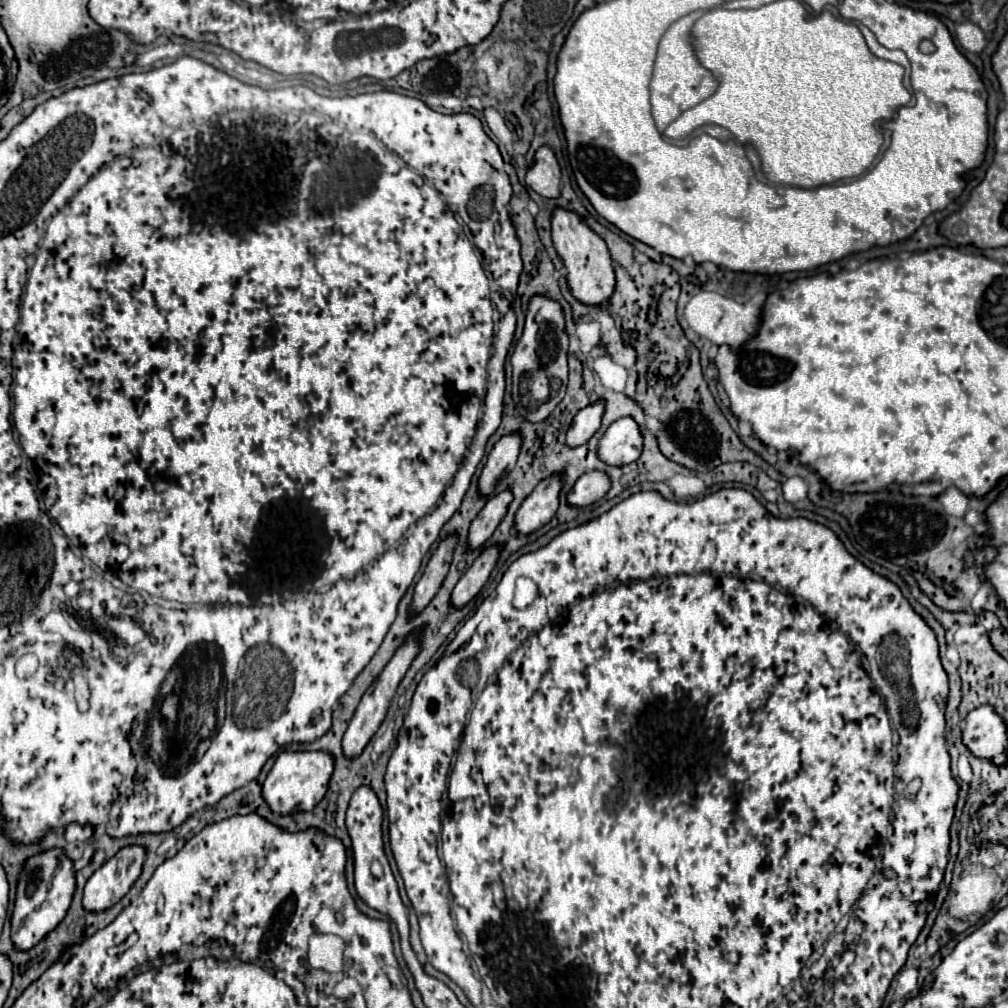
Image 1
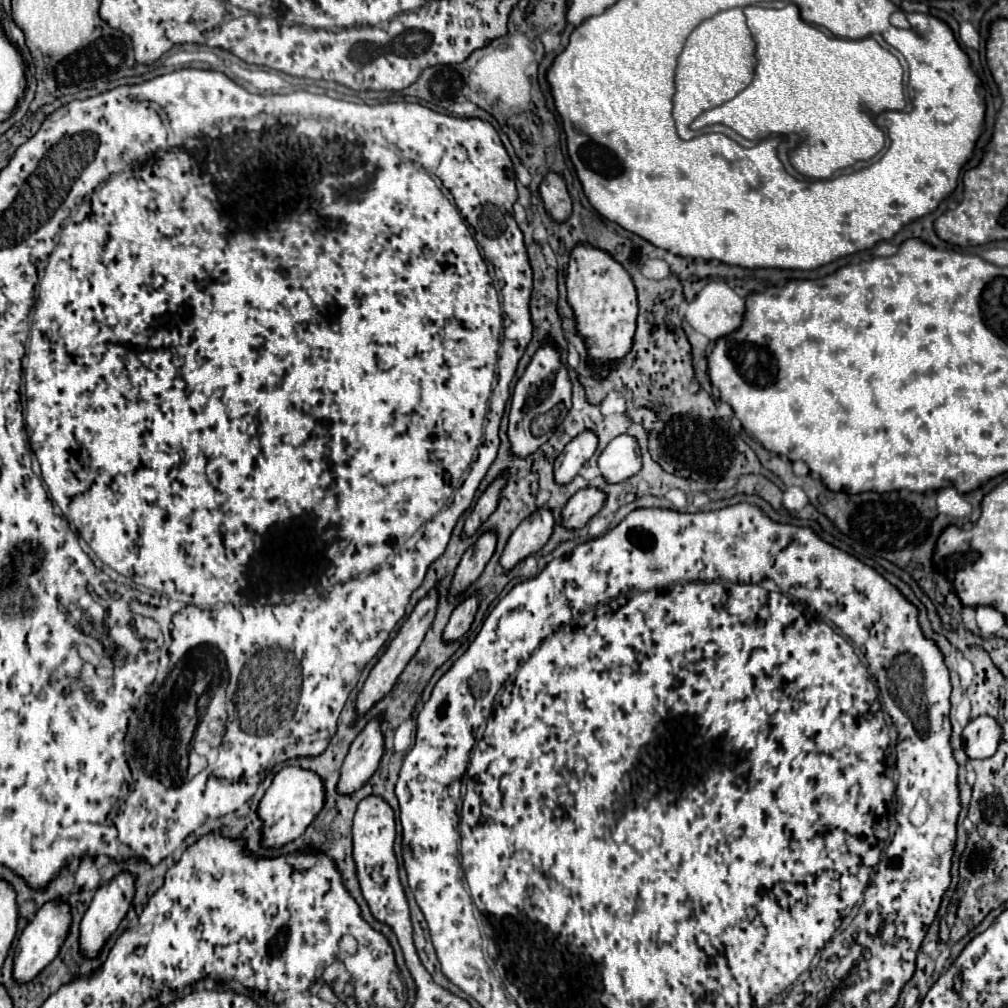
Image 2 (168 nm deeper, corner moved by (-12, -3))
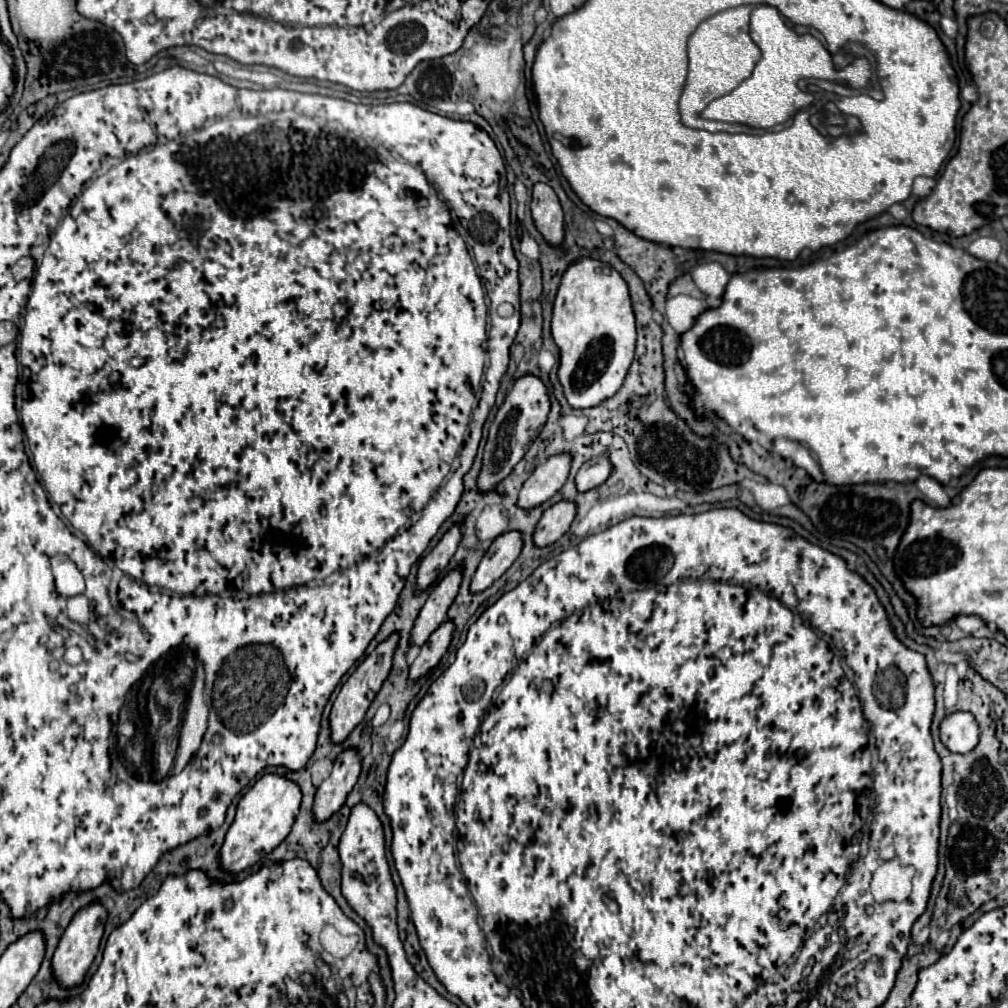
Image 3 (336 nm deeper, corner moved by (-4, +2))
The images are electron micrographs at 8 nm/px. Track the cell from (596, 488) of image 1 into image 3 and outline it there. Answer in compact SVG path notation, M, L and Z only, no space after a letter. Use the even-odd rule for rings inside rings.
M558 502L554 506L550 506L534 532L534 544L536 546L548 546L552 542L556 542L564 532L568 532L570 524L576 518L576 508L574 502Z

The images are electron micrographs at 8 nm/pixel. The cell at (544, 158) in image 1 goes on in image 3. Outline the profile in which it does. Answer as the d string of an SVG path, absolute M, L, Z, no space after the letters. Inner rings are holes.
M534 184L532 190L532 218L536 228L542 232L542 236L554 244L560 246L564 240L564 220L562 220L562 206L556 196L556 192L544 184Z

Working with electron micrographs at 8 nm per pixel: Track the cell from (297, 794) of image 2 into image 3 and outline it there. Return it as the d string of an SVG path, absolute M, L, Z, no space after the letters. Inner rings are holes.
M264 774L238 802L236 818L220 850L224 868L230 872L240 872L258 862L270 850L274 850L274 846L278 846L278 842L282 842L282 838L290 834L294 818L298 816L300 810L300 802L302 790L296 782L290 782L280 774Z

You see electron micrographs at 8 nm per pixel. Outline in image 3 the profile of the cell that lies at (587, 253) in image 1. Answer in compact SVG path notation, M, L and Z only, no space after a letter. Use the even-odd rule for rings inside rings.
M578 258L566 268L554 300L552 338L560 348L558 378L574 408L598 406L618 392L636 344L630 292L618 270L594 258Z

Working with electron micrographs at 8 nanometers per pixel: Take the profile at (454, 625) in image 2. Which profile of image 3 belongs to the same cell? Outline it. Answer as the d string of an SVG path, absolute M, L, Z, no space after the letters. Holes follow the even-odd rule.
M446 620L442 622L442 626L438 626L438 630L434 630L434 634L430 634L430 638L426 640L426 644L422 646L418 658L412 662L410 666L410 678L416 680L420 676L424 676L430 668L434 668L440 658L444 656L444 652L448 650L450 646L450 640L452 640L452 634L454 634L454 622Z

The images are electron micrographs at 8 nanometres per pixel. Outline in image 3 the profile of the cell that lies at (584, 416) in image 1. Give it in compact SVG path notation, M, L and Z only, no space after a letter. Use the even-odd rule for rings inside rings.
M554 454L524 482L518 498L520 508L534 508L552 498L566 482L570 472L570 454Z

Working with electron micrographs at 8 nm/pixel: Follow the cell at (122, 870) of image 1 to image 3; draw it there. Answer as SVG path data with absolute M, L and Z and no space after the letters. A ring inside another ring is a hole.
M92 902L90 906L86 906L86 910L78 910L78 914L74 914L74 922L70 922L70 926L66 928L66 934L62 934L60 944L52 958L52 968L54 968L56 980L60 982L60 986L68 988L84 980L84 974L88 972L94 956L98 954L106 918L108 918L108 910L100 902Z

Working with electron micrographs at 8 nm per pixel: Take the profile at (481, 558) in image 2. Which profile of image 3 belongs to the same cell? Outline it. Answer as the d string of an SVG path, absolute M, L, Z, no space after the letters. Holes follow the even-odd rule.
M450 570L430 592L424 608L420 610L416 624L412 628L410 642L416 646L422 646L428 636L446 620L446 612L452 604L452 600L458 594L458 586L462 584L462 570Z

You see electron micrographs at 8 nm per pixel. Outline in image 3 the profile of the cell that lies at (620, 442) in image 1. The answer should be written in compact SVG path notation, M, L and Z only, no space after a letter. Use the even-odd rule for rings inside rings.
M600 454L598 458L592 458L582 464L582 468L576 474L576 488L580 492L596 488L602 482L606 482L610 478L610 474L612 474L610 460L606 458L606 454Z

